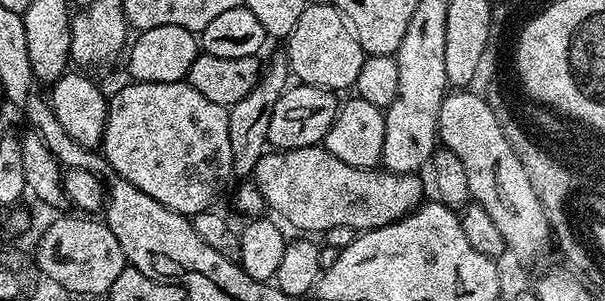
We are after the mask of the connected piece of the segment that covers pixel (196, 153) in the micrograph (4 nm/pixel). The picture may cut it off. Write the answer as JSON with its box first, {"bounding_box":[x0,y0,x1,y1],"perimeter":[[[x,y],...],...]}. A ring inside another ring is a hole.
{"bounding_box":[101,82,233,217],"perimeter":[[[128,82],[109,99],[107,126],[101,144],[111,171],[136,189],[162,202],[168,209],[192,217],[211,209],[220,192],[232,178],[233,148],[230,146],[228,111],[203,97],[187,82]]]}

